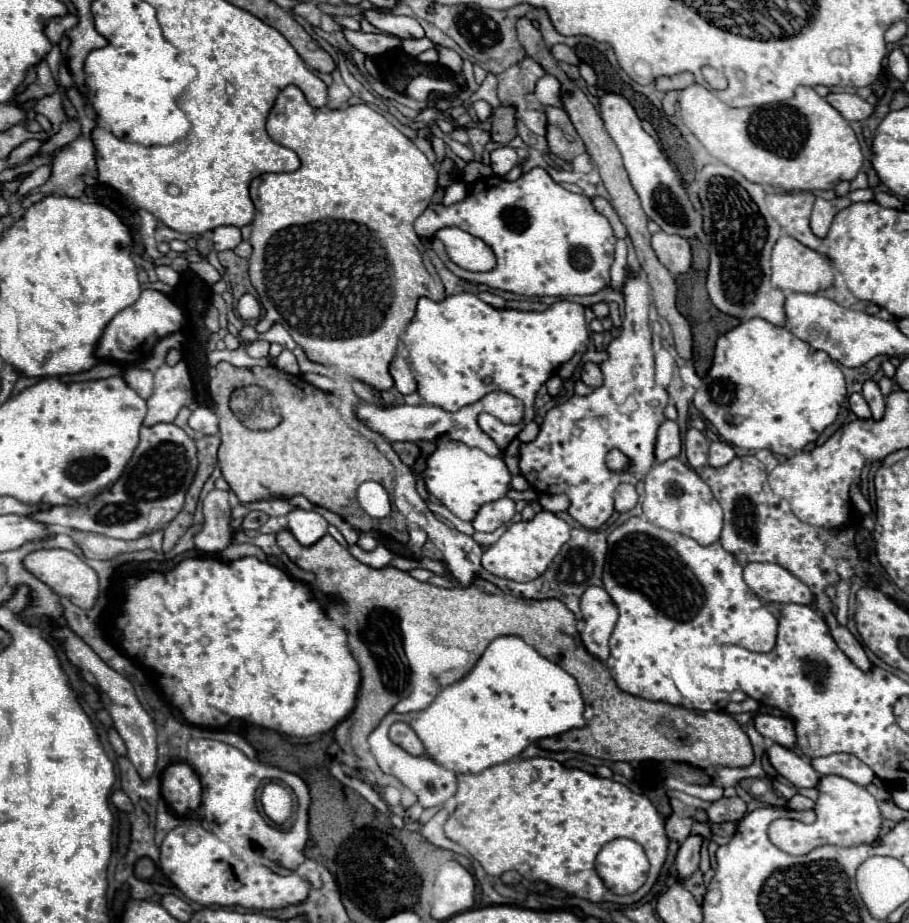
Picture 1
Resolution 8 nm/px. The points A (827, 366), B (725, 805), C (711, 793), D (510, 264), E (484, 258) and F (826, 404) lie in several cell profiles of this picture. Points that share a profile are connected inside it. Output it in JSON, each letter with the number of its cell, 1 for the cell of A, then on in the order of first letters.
{"A":1,"B":2,"C":3,"D":4,"E":5,"F":1}

